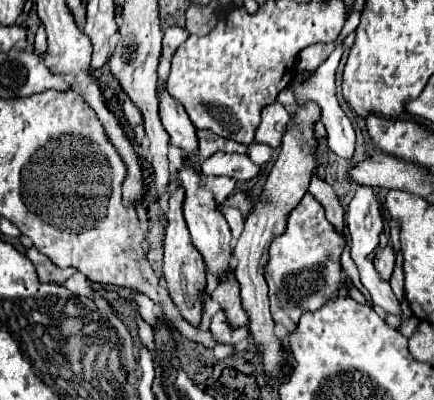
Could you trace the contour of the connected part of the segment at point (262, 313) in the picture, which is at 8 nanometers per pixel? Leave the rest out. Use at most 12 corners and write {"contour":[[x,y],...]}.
{"contour":[[298,104],[232,250],[250,336],[280,378],[264,268],[320,166],[320,108]]}

